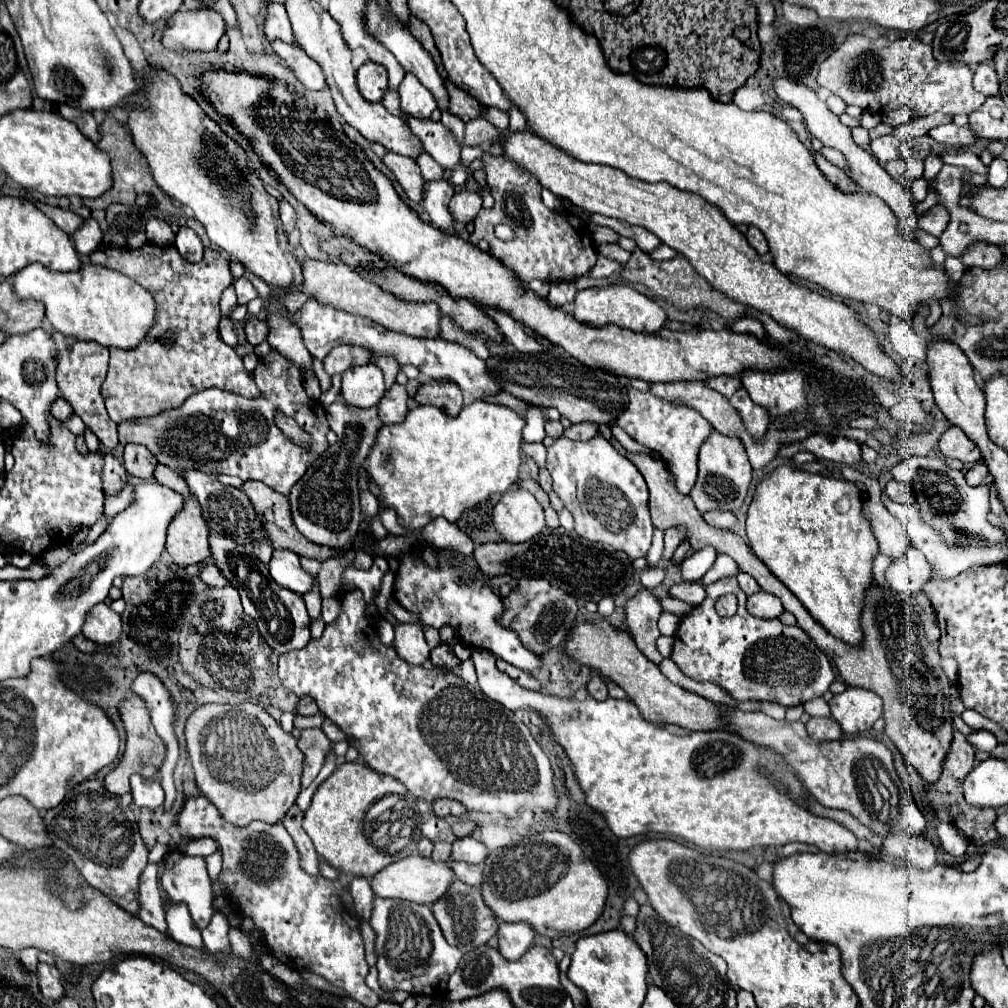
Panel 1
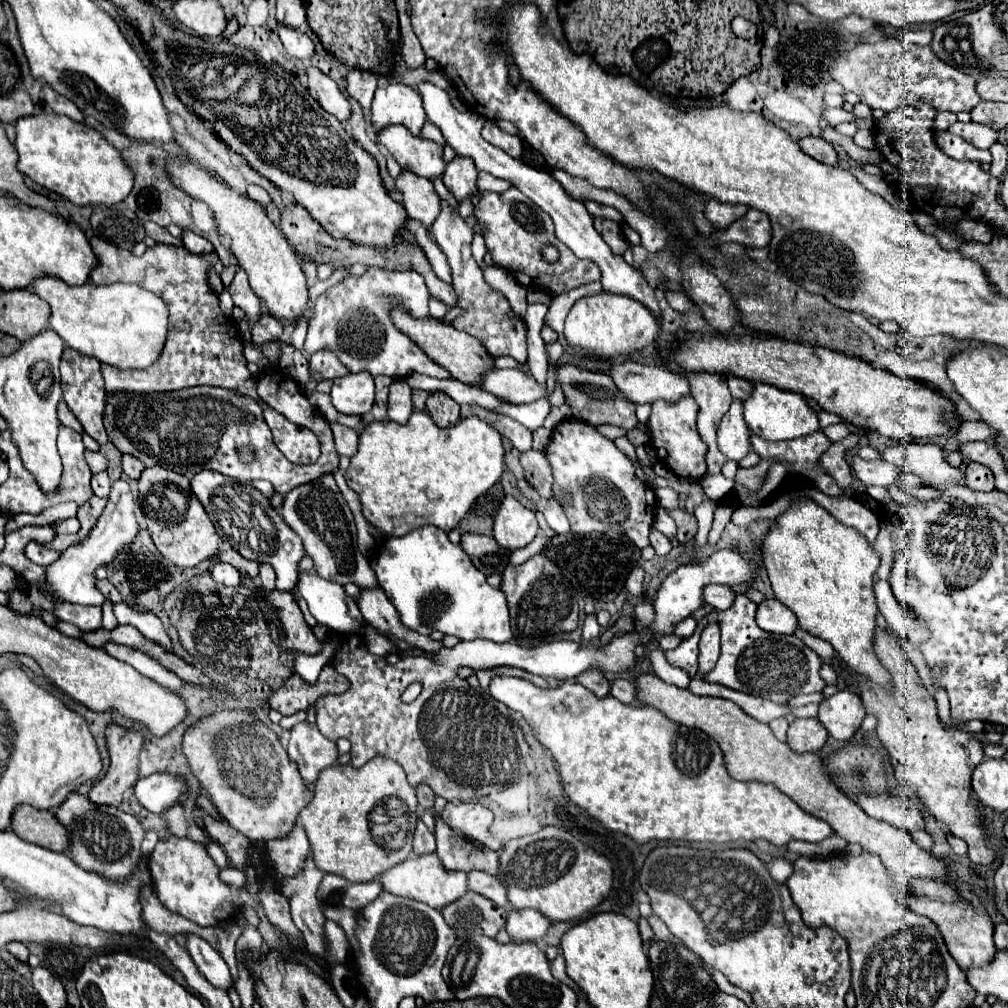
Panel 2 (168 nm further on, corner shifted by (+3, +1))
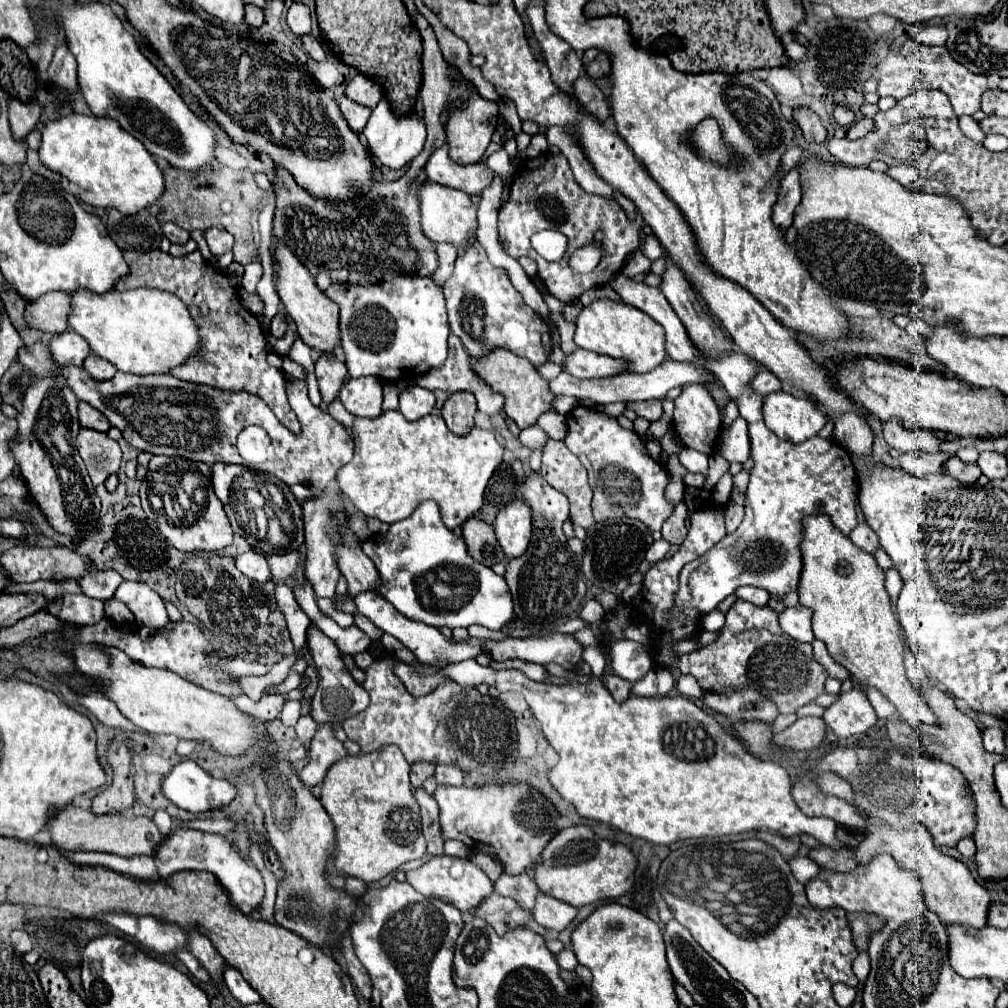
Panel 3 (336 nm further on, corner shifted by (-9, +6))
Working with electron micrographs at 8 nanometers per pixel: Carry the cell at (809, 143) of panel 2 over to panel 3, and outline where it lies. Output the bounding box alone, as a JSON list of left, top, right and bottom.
[792,106,826,144]

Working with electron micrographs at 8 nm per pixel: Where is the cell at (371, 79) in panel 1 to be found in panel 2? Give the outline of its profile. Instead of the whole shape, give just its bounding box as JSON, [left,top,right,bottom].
[346,69,376,109]

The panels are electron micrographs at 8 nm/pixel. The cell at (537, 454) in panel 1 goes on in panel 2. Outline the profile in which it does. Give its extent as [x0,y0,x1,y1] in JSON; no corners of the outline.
[472,407,532,451]

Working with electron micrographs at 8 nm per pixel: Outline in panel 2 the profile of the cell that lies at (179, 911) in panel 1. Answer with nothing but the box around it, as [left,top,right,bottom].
[186,935,232,989]

